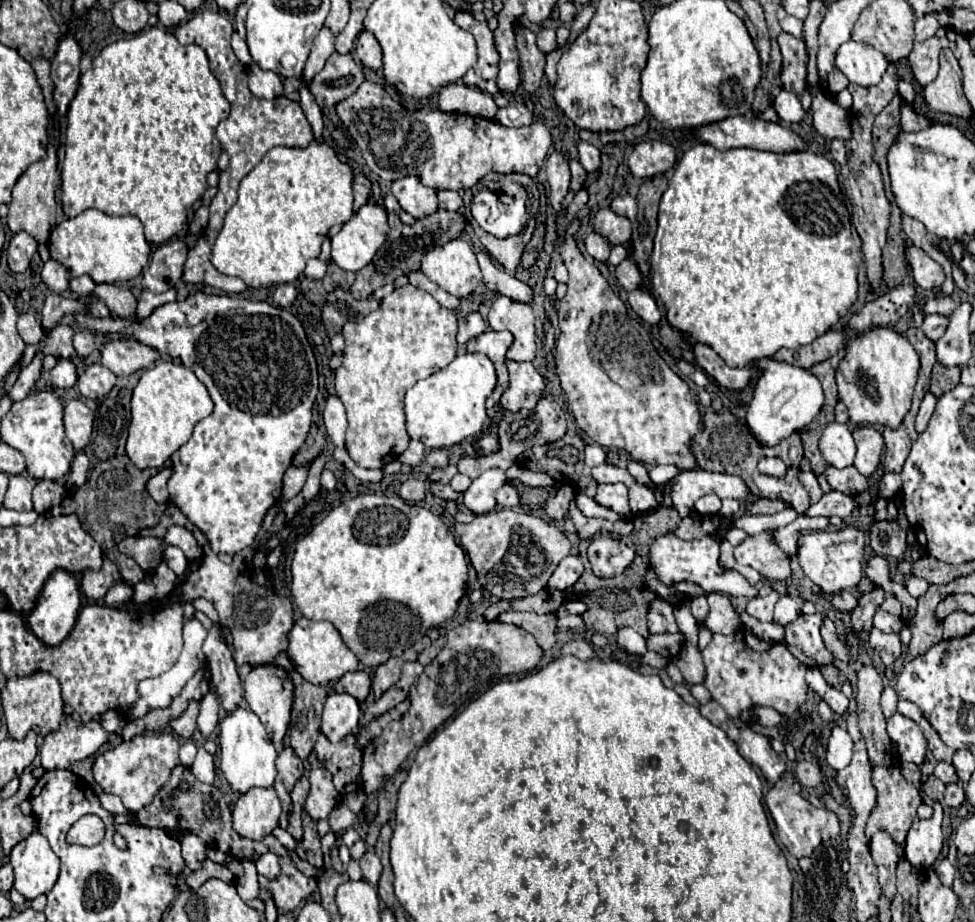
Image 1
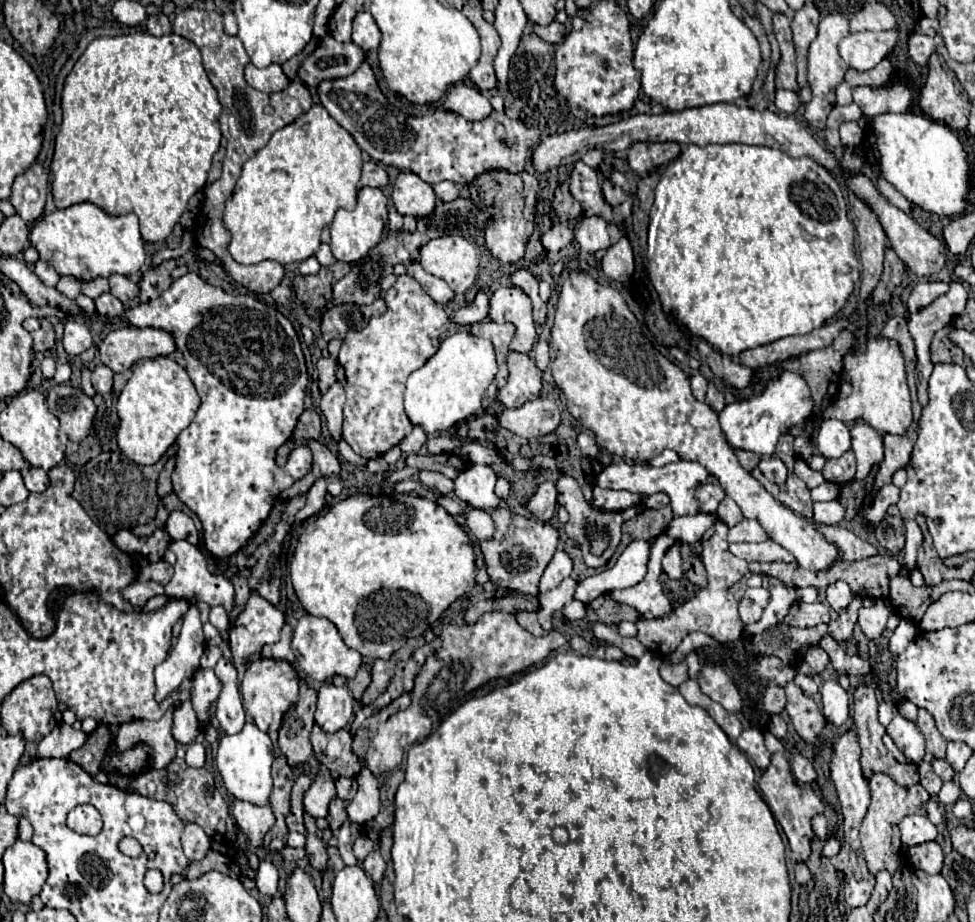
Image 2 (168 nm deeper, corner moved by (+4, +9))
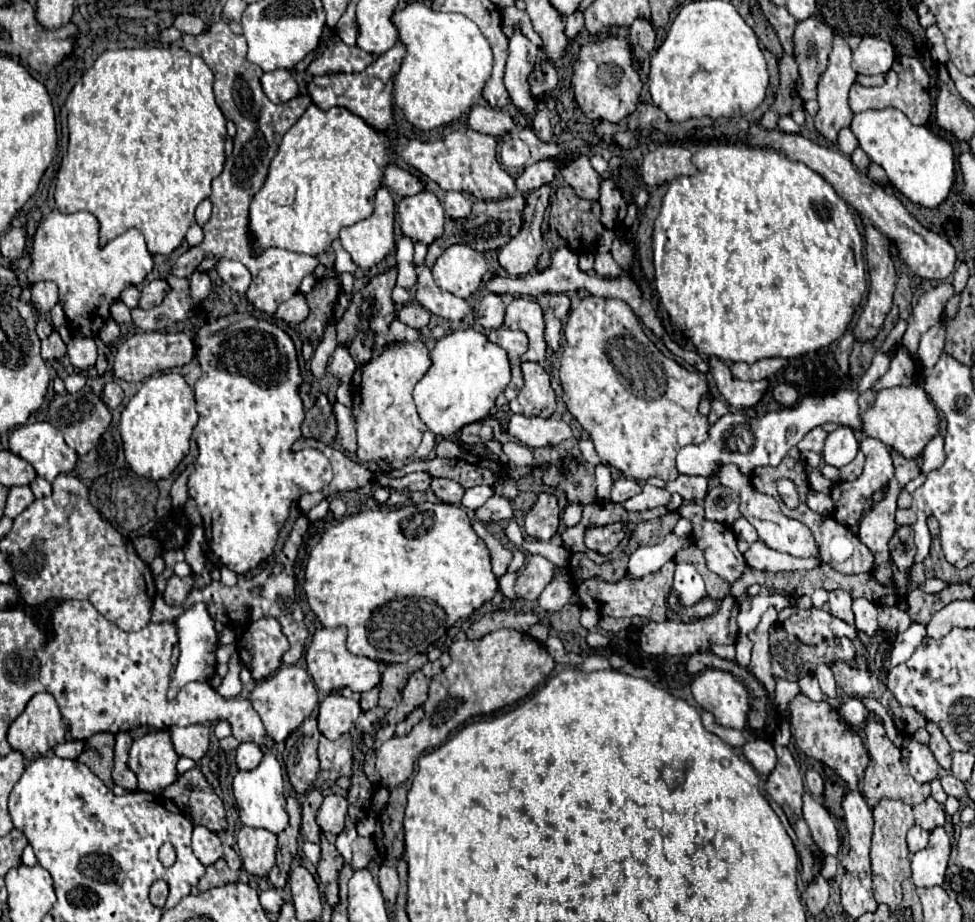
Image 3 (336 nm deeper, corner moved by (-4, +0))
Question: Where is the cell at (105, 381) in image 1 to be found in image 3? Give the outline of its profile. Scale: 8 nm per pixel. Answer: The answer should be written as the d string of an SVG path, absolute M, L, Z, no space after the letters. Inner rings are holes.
M108 381L106 387L104 387L104 393L102 393L104 403L106 403L110 409L114 409L114 407L118 407L118 405L122 403L122 397L124 397L122 387L120 387L116 381Z

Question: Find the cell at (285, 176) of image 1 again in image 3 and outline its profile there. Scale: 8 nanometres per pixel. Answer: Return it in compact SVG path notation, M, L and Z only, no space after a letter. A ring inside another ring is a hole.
M310 105L306 113L296 121L296 125L290 127L284 135L276 157L270 161L270 169L262 189L252 197L248 213L252 255L260 257L262 251L270 247L280 247L312 257L322 255L338 237L342 227L354 225L372 215L374 193L380 187L386 163L386 135L374 131L362 119L342 107L322 111L316 105Z

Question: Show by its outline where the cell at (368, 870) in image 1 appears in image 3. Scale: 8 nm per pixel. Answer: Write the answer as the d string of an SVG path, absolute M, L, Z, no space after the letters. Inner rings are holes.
M380 865L380 871L378 871L378 881L380 881L380 889L382 889L382 895L384 899L394 905L396 901L396 893L398 893L398 873L394 869L394 865Z

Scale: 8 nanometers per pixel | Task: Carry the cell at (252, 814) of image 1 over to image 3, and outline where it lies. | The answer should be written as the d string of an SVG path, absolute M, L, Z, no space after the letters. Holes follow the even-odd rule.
M242 825L238 831L238 847L242 855L242 865L248 873L256 877L266 877L270 867L274 867L276 835L272 831Z

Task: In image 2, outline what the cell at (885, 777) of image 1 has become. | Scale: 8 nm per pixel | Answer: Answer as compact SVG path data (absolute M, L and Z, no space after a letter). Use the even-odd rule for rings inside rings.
M874 774L870 778L870 792L872 792L872 802L870 802L868 814L862 822L862 828L860 828L860 840L862 840L866 864L868 864L870 874L874 874L874 876L880 870L888 870L890 874L894 874L898 864L904 860L904 848L900 844L898 822L908 814L926 814L924 802L928 800L928 792L920 784L902 788L886 774Z

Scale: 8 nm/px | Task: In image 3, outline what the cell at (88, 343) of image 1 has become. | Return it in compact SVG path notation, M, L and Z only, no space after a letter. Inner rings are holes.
M72 337L68 343L68 357L76 369L90 369L98 359L98 347L92 337Z

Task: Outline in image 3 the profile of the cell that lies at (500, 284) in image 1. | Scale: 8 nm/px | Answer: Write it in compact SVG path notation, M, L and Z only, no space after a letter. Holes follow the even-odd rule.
M544 309L544 321L546 321L546 331L544 331L544 337L546 337L546 343L552 351L556 351L560 347L560 329L562 329L562 323L554 317L552 309Z

